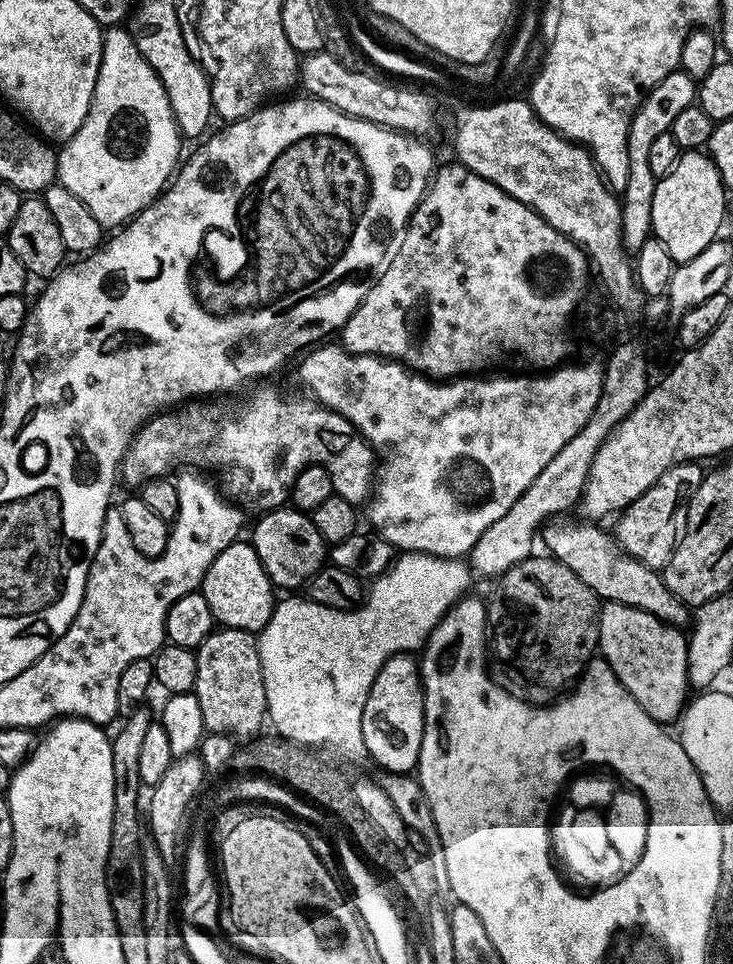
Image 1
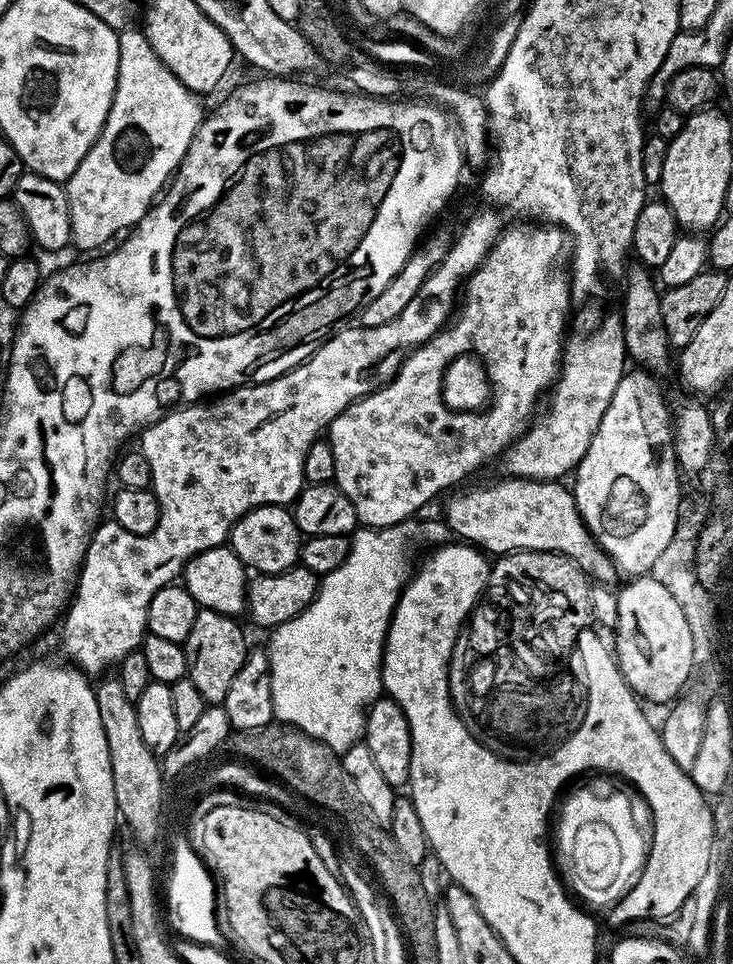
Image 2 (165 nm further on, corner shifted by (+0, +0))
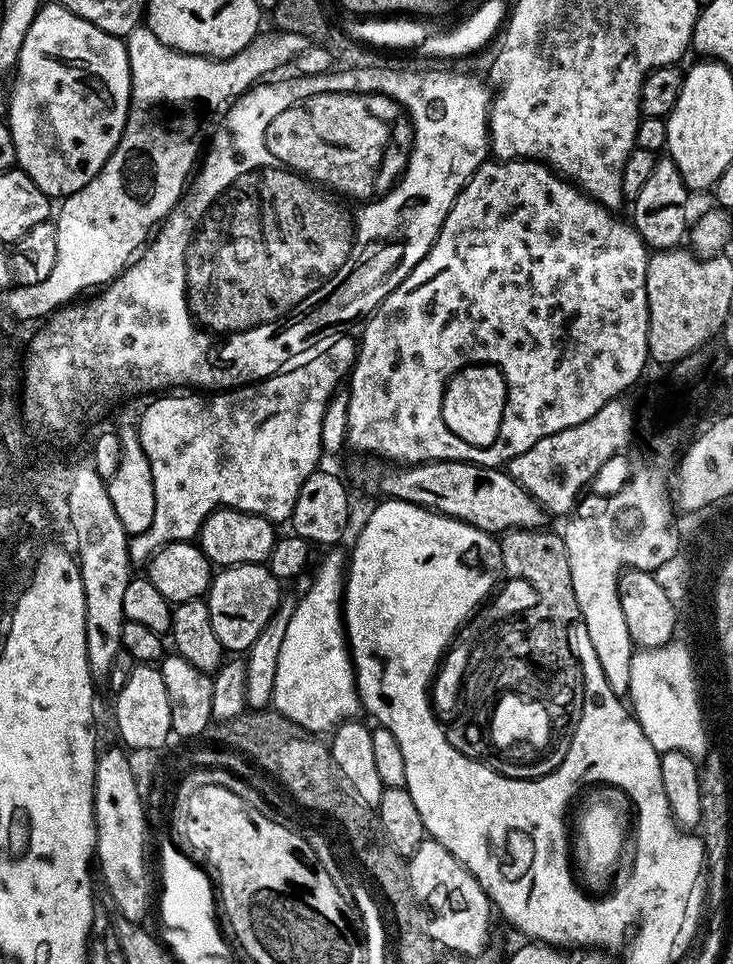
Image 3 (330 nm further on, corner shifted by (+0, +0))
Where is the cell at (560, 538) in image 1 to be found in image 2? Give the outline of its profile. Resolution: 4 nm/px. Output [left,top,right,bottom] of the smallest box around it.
[442,478,618,586]

